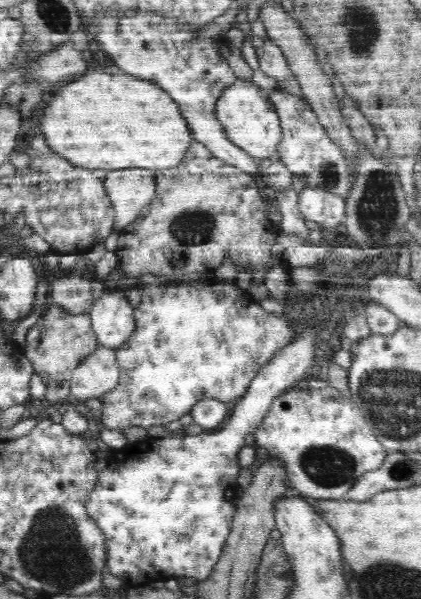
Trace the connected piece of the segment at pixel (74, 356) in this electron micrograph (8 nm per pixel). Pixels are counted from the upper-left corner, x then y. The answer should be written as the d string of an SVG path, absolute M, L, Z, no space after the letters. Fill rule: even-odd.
M51 304L46 309L47 313L43 318L43 327L40 329L39 339L28 343L22 351L24 356L33 364L37 375L44 379L48 389L44 395L45 403L59 405L64 399L70 396L70 377L78 363L93 351L97 351L99 343L92 329L91 317L89 314L70 315L61 307Z

